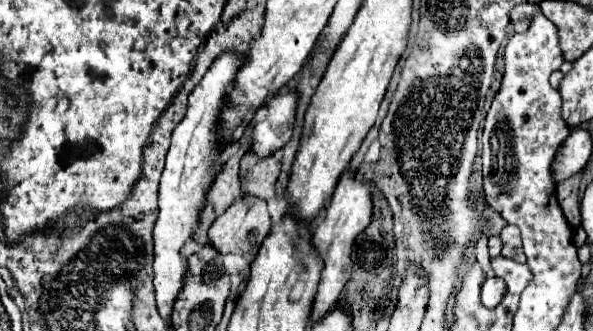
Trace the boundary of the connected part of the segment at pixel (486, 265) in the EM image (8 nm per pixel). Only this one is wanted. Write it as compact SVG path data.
M481 236L479 242L477 242L477 248L475 248L475 256L477 256L477 262L481 266L481 270L485 272L485 278L491 276L491 262L489 262L489 252L487 252L487 238Z

